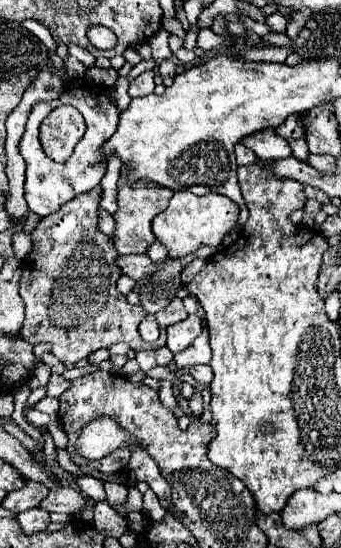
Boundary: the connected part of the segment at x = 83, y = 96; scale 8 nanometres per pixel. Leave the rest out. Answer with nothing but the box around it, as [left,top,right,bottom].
[21,87,119,217]

